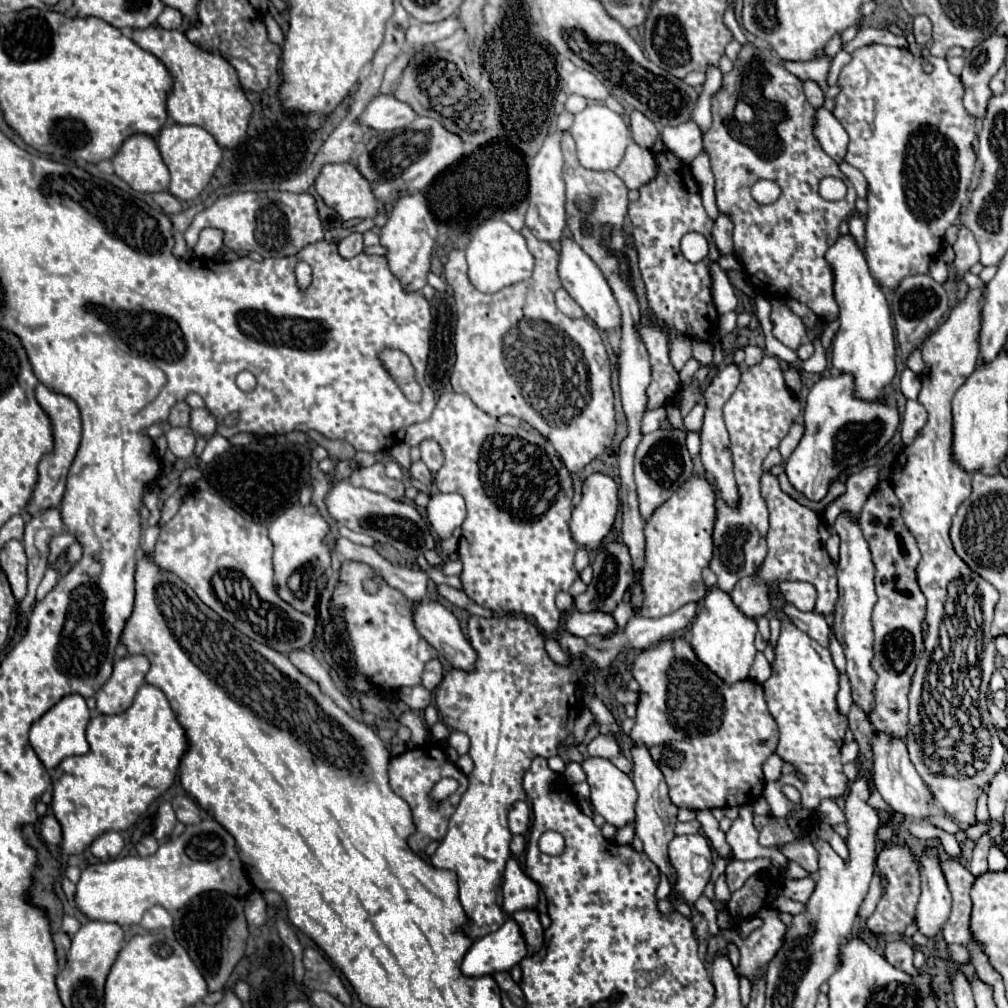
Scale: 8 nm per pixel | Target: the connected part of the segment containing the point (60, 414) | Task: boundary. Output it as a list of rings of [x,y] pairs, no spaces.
[[[44,384],[36,386],[34,396],[36,396],[38,404],[42,406],[42,410],[48,414],[48,418],[52,422],[54,448],[52,448],[52,452],[44,454],[40,464],[38,464],[38,482],[36,482],[36,488],[34,488],[32,502],[28,504],[30,514],[36,514],[36,512],[52,508],[52,506],[60,506],[64,486],[66,486],[66,474],[68,474],[68,468],[70,468],[70,464],[76,456],[76,450],[78,450],[78,444],[80,444],[80,434],[82,434],[80,412],[78,412],[78,406],[70,398],[66,398],[62,394],[56,394],[56,392],[50,392]]]

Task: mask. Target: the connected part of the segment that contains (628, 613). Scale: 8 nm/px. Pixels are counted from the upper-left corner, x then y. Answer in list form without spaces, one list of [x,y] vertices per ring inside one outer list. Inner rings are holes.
[[[626,592],[626,596],[624,596],[624,602],[616,608],[616,612],[614,612],[614,620],[616,620],[616,625],[620,630],[626,626],[626,622],[630,620],[634,616],[634,610],[630,608],[630,604],[628,604],[628,592]]]

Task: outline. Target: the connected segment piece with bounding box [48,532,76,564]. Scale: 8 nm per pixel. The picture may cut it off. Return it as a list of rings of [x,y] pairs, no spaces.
[[[64,532],[64,534],[60,534],[60,536],[56,536],[56,538],[52,538],[52,542],[50,542],[50,564],[56,564],[58,562],[58,558],[66,552],[66,548],[68,546],[72,546],[76,542],[76,538],[72,536],[72,534],[68,534],[68,532]]]

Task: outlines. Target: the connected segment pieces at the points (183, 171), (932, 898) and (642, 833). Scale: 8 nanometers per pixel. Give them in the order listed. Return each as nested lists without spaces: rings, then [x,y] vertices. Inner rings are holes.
[[[168,124],[162,128],[158,136],[158,150],[164,164],[170,170],[170,194],[180,200],[194,200],[210,182],[214,170],[222,162],[222,148],[216,140],[200,126],[184,126],[184,124]]]
[[[926,850],[920,858],[920,872],[922,872],[922,896],[916,906],[916,926],[926,938],[934,938],[950,914],[950,890],[944,882],[944,874],[940,874],[938,866],[938,852]]]
[[[632,746],[632,782],[638,790],[638,802],[636,802],[636,836],[644,842],[646,856],[664,872],[672,884],[672,864],[668,862],[668,844],[674,838],[674,824],[678,808],[672,804],[668,796],[668,786],[664,780],[664,774],[658,770],[654,760],[650,758],[650,752],[646,746]]]

